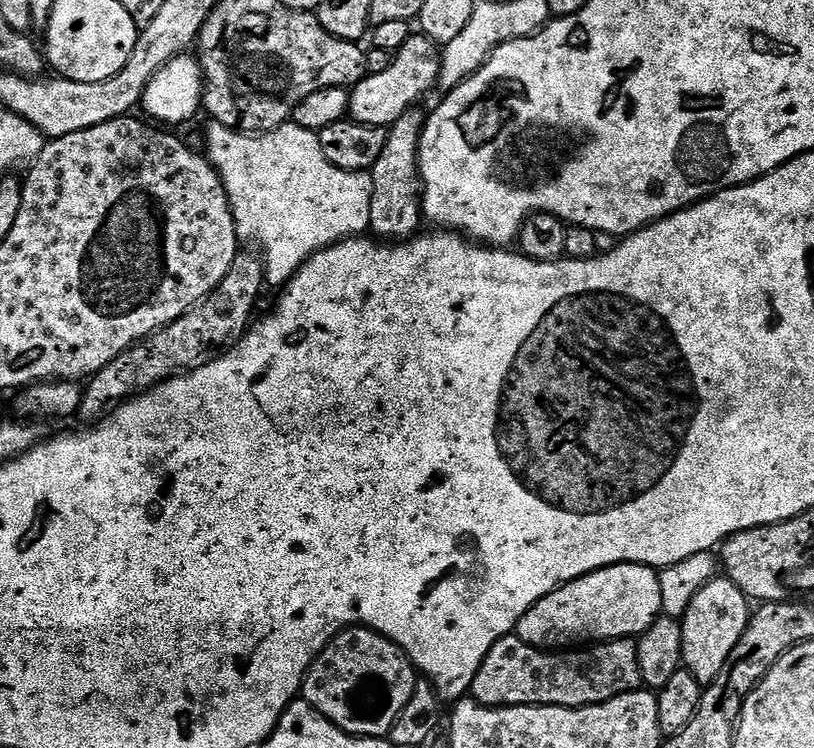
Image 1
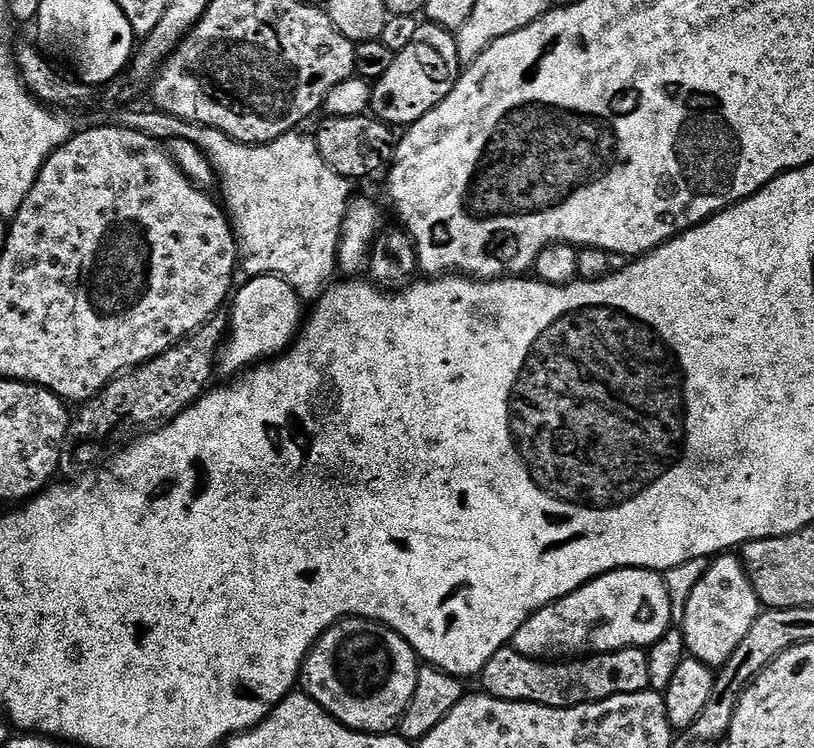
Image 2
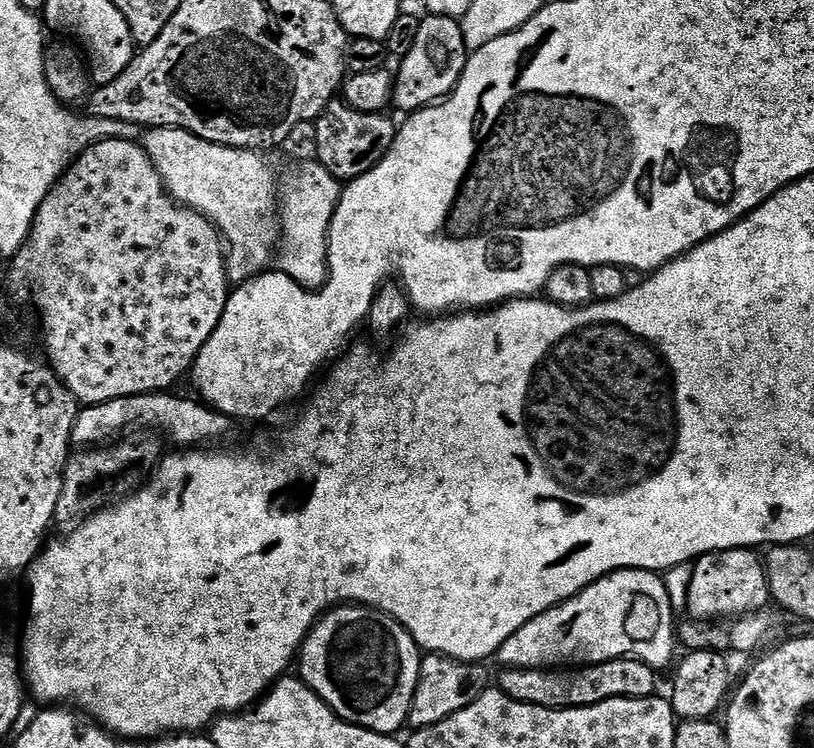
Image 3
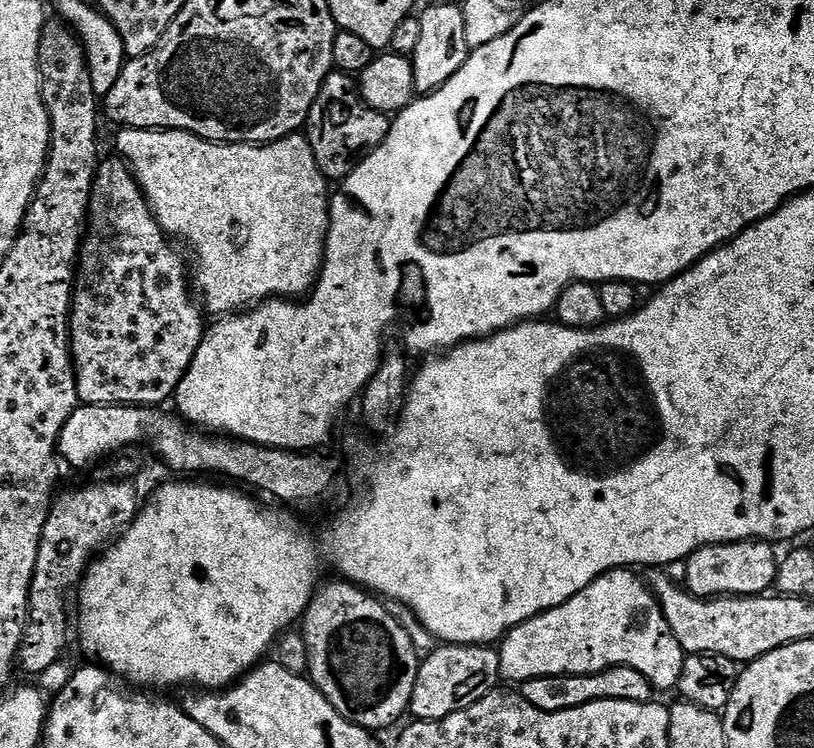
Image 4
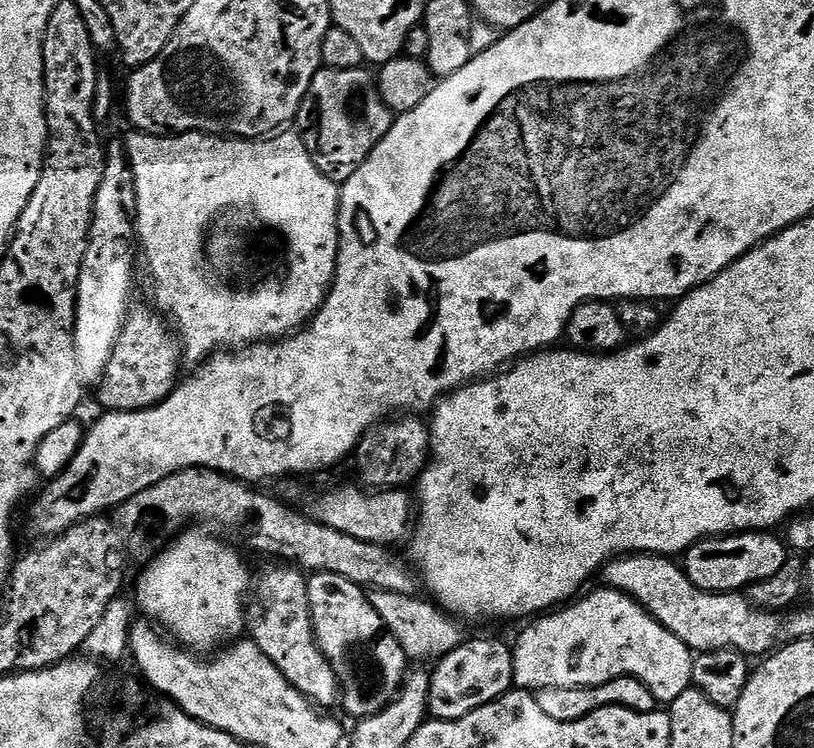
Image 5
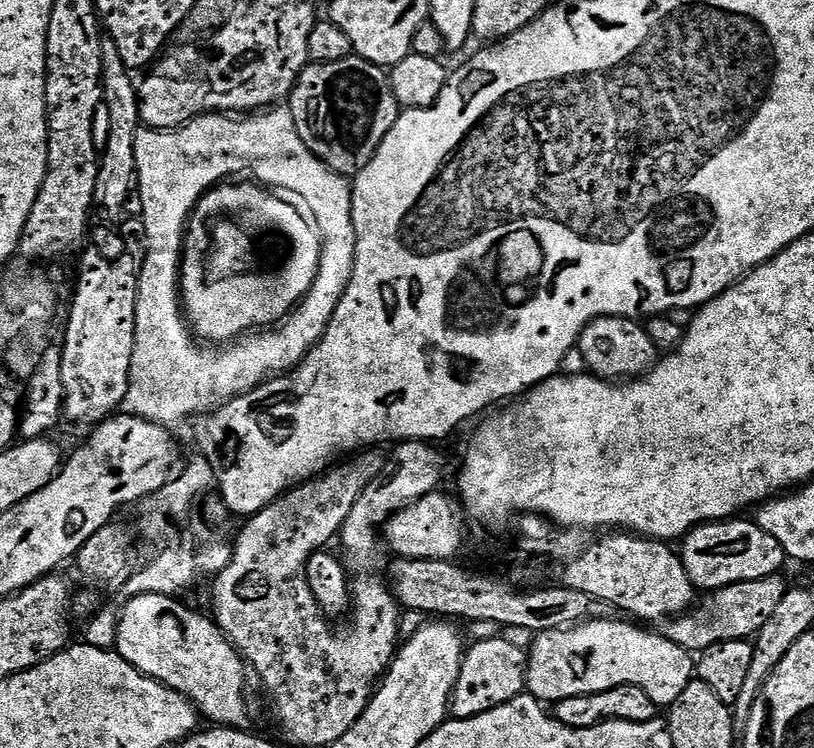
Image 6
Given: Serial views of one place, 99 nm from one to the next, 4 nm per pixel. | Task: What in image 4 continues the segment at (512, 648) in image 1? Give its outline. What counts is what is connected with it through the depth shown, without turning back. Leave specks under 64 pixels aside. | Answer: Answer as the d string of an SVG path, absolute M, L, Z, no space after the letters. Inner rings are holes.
M607 668L598 674L578 674L577 676L547 676L546 678L530 678L519 685L518 695L530 706L538 706L538 710L561 712L578 706L586 706L599 700L621 700L622 702L649 703L653 699L654 689L646 674L638 674L633 668Z

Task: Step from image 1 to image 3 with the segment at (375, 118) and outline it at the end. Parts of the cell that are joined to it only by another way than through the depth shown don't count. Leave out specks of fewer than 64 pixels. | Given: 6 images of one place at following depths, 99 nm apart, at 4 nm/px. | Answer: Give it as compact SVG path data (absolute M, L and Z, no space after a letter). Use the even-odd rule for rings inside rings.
M425 15L418 26L414 50L403 56L399 61L400 69L395 69L392 104L400 107L404 114L411 114L451 96L460 75L468 65L469 55L466 42L462 38L459 20Z

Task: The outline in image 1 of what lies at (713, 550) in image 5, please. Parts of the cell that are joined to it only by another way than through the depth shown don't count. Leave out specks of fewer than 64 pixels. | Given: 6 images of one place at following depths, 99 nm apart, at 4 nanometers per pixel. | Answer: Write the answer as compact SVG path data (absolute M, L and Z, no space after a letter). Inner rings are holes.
M715 578L696 593L682 617L682 664L702 686L710 685L730 658L738 638L748 629L750 601L727 578Z

